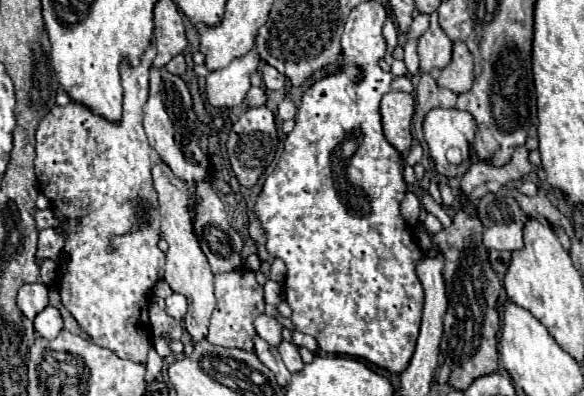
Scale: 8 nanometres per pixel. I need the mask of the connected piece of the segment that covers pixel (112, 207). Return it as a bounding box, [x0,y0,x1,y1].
[35,42,165,364]

